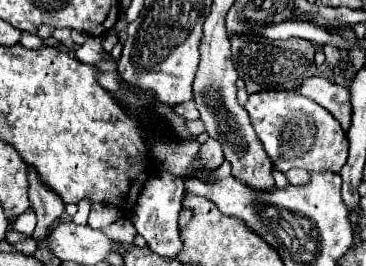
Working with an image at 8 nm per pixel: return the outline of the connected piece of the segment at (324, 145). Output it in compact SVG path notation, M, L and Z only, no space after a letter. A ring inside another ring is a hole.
M261 91L249 95L245 109L275 169L285 173L291 167L303 167L307 171L339 173L345 165L349 149L345 133L337 119L315 101L295 91Z

